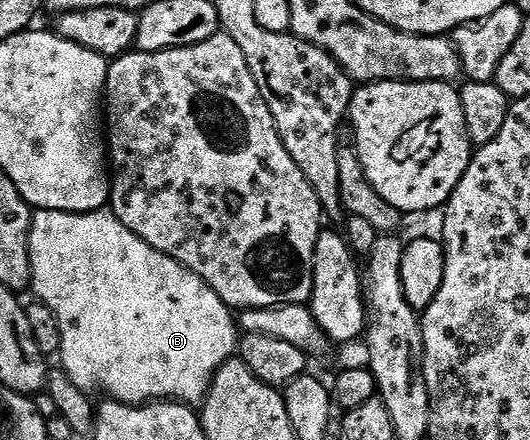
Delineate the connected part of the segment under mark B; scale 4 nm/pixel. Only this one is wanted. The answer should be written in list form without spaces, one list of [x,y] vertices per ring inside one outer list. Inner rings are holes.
[[[41,210],[33,213],[30,222],[30,261],[32,262],[32,278],[30,288],[35,292],[37,299],[46,304],[52,314],[60,322],[60,338],[62,350],[60,353],[60,367],[67,372],[68,377],[83,389],[87,394],[103,392],[103,397],[119,400],[121,404],[137,404],[147,402],[181,402],[187,406],[201,405],[206,399],[210,383],[218,372],[218,367],[224,361],[235,355],[240,344],[240,328],[236,323],[236,316],[232,309],[218,297],[216,290],[209,288],[192,270],[182,264],[177,264],[172,258],[160,254],[148,242],[141,240],[128,226],[124,226],[113,211],[101,212],[44,212]]]

